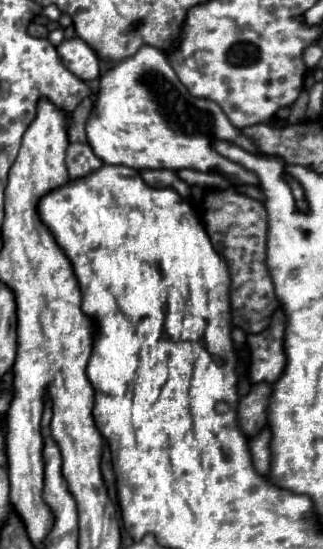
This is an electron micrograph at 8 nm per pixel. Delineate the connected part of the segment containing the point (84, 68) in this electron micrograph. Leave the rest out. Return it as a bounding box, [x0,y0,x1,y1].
[57,37,99,81]

